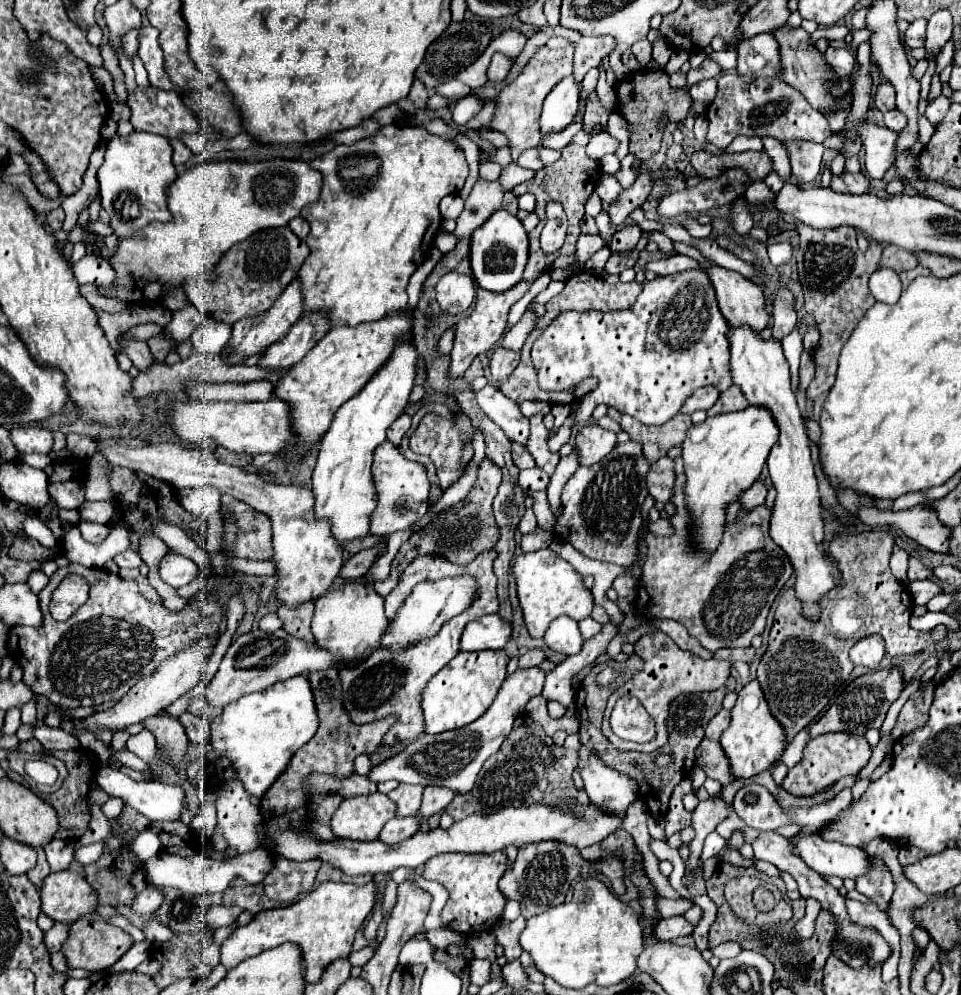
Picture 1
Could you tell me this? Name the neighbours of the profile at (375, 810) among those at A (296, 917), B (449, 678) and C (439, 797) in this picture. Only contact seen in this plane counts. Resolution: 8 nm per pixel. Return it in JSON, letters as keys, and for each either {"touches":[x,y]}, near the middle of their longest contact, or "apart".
{"A":"apart","B":"apart","C":"apart"}

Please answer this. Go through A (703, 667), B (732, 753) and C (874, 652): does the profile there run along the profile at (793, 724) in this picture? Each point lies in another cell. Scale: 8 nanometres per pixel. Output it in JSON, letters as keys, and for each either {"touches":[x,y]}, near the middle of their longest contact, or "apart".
{"A":"apart","B":{"touches":[771,711]},"C":{"touches":[861,639]}}

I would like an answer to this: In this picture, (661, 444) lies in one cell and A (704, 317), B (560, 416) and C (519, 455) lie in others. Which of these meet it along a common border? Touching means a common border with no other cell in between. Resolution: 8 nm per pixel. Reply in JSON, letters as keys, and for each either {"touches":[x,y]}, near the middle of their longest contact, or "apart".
{"A":{"touches":[635,418]},"B":"apart","C":"apart"}

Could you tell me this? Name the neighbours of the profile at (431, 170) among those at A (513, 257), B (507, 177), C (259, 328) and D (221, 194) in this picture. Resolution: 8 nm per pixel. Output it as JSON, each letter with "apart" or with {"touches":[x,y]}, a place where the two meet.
{"A":"apart","B":"apart","C":{"touches":[301,293]},"D":{"touches":[321,188]}}

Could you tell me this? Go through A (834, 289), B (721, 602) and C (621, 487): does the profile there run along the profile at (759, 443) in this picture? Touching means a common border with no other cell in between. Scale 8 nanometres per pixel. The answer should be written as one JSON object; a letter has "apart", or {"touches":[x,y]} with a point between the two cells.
{"A":"apart","B":{"touches":[691,526]},"C":"apart"}

